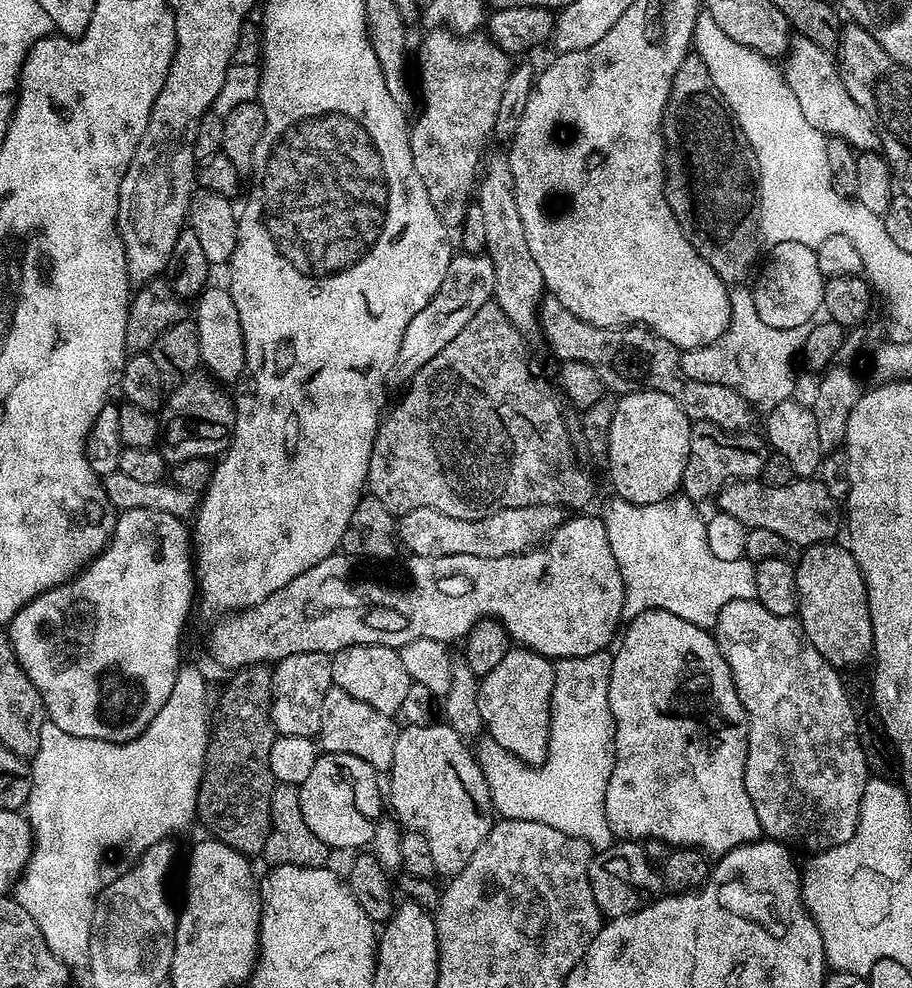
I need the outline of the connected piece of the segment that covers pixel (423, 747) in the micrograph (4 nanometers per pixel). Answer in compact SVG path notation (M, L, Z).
M433 722L430 724L409 724L401 727L396 733L396 741L394 742L394 758L391 766L388 767L386 773L386 800L392 803L392 813L395 819L399 821L405 829L421 832L426 838L426 842L430 842L430 855L434 858L434 866L437 873L444 878L456 876L465 866L466 862L470 862L470 858L474 858L474 850L478 850L478 846L482 846L482 842L486 838L486 834L492 828L494 823L494 809L492 807L492 795L488 789L488 783L484 777L484 772L480 769L477 757L468 753L465 737L460 736L446 722Z

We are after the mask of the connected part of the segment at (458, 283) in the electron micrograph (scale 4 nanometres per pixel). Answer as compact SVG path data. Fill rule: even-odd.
M461 251L453 255L450 267L446 270L446 278L442 278L442 286L438 286L438 294L430 298L430 302L414 318L410 318L410 326L406 326L406 334L402 334L402 346L398 346L398 358L392 367L391 379L397 380L401 386L407 385L450 342L459 331L495 297L494 262L487 254L473 254Z

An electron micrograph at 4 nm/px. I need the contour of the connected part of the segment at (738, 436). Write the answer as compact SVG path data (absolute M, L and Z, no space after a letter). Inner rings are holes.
M705 420L695 421L690 434L690 454L680 483L683 495L693 502L701 502L707 496L715 497L731 481L759 477L766 466L770 445L763 435L755 436L754 433L752 430L728 432ZM704 456L708 456L708 473L705 476Z

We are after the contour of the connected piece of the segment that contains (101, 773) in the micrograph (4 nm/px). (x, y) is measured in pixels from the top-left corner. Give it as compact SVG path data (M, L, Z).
M184 666L177 672L177 676L180 678L180 684L174 682L174 690L170 690L170 698L166 698L162 710L158 710L158 714L154 714L150 724L132 740L115 744L109 740L78 738L74 734L66 734L66 730L58 730L58 726L54 726L51 722L45 722L42 726L42 734L38 738L38 750L30 760L32 789L26 805L26 817L32 828L34 839L28 863L15 881L14 899L20 903L22 910L26 910L26 914L30 914L30 918L38 926L46 946L63 964L75 966L75 964L83 965L85 963L90 942L92 915L96 909L96 898L102 889L118 879L123 872L128 871L140 859L141 852L154 846L159 840L168 840L171 837L171 832L180 832L184 827L189 827L193 823L188 816L188 804L196 804L200 779L204 776L204 759L208 753L210 739L210 700L208 704L208 688L204 685L204 676L198 669Z

